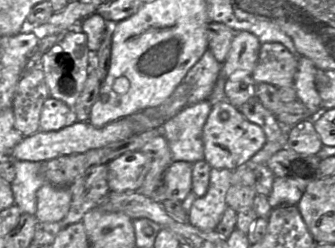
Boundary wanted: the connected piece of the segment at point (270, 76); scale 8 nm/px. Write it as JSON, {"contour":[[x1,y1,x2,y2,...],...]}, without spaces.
{"contour":[[279,42,260,45,257,63,251,73,258,83,268,83,276,88,293,86,298,60]]}

